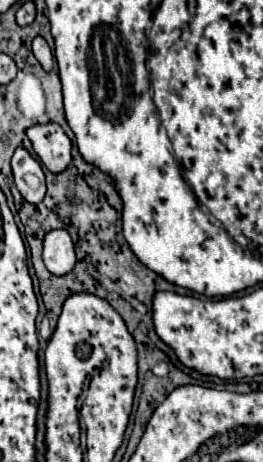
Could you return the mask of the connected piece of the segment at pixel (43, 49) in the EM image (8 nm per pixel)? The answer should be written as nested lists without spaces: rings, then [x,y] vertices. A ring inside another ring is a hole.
[[[35,37],[35,41],[32,43],[32,51],[45,71],[53,69],[53,55],[51,55],[51,49],[43,37]]]

